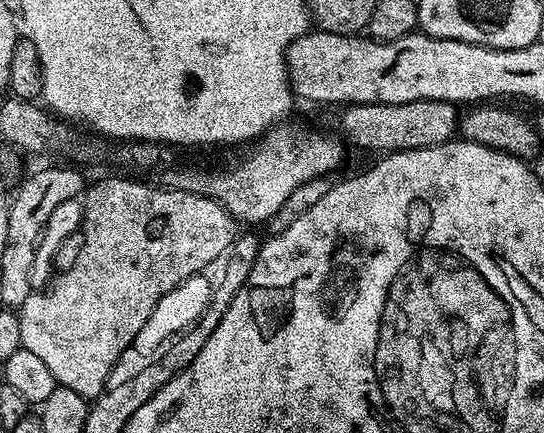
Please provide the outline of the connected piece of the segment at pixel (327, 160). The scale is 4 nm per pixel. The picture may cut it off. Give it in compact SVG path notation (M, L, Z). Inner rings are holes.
M288 123L272 125L252 144L253 148L233 168L224 168L221 172L207 172L204 168L180 168L177 172L166 173L163 183L181 192L198 192L201 196L209 196L211 200L219 202L237 221L245 220L248 226L256 226L252 224L258 223L261 225L283 206L287 196L298 186L310 182L311 179L327 177L344 160L345 145L339 139L336 141L334 137L327 136L324 132L311 132L300 124Z

